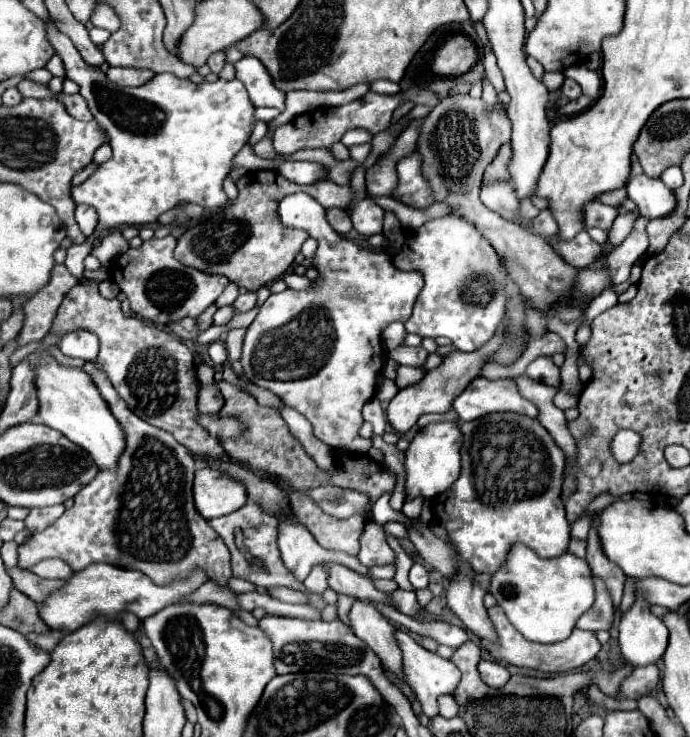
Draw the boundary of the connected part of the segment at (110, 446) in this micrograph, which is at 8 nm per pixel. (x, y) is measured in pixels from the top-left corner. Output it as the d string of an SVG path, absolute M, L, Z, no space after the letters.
M37 358L35 362L35 384L39 398L37 420L53 430L59 430L71 442L81 446L93 458L99 470L115 470L125 450L125 434L121 430L121 424L111 416L107 402L101 398L91 378L81 368L59 366L55 358Z

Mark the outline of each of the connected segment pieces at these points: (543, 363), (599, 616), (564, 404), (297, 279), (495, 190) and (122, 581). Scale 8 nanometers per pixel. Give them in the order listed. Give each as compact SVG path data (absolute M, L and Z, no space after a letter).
M541 356L537 360L533 360L527 366L527 376L533 378L535 382L545 382L545 386L553 386L559 388L561 386L561 370L553 364L553 360L549 356Z
M595 578L595 588L597 588L595 604L577 622L577 628L581 630L595 630L595 632L609 630L613 624L613 602L609 592L605 590L605 584L599 578Z
M561 390L555 394L555 406L561 410L575 408L577 400L579 400L579 394L569 394L569 392L561 392Z
M285 274L283 280L287 282L289 288L293 290L309 290L313 286L313 282L307 276L299 276L299 274Z
M491 182L481 186L481 202L505 220L519 220L519 198L507 182Z
M93 564L87 566L81 572L75 572L61 590L53 590L45 602L37 604L37 612L41 614L41 620L51 628L51 630L61 630L61 632L73 632L87 624L95 614L105 614L109 618L117 618L121 610L133 612L137 618L145 620L159 612L161 608L177 602L181 596L197 590L205 582L205 574L193 574L187 582L173 582L169 586L155 586L145 574L139 570L127 570L127 568L117 568L111 564Z

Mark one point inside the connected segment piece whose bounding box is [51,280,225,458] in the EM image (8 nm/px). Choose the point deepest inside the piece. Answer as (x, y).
(153, 371)

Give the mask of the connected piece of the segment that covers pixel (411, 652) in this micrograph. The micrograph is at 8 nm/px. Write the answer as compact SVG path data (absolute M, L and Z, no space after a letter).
M397 630L395 638L397 638L397 644L399 644L401 652L403 652L403 672L405 672L405 678L409 682L409 686L415 690L415 694L417 694L417 700L421 702L423 714L427 714L429 718L437 716L437 698L453 694L453 690L459 686L461 672L457 670L457 666L451 660L445 660L439 654L429 652L423 646L419 646L407 632Z

